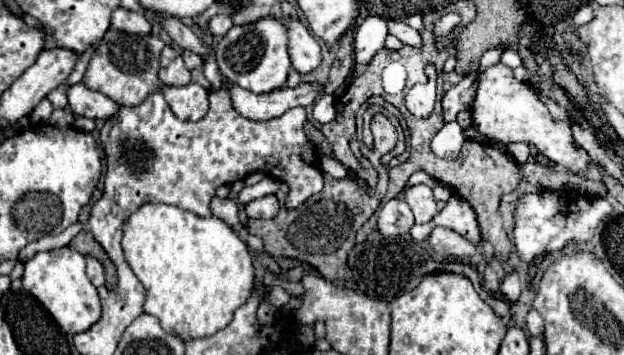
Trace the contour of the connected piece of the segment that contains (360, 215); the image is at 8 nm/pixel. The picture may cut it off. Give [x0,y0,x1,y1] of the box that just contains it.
[247,173,381,281]

